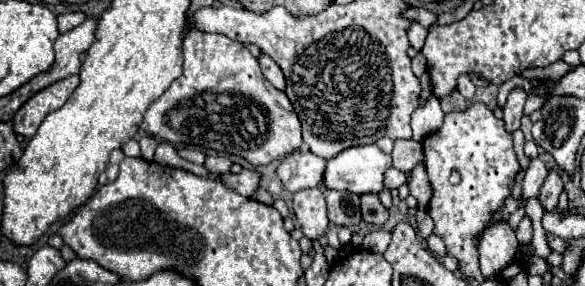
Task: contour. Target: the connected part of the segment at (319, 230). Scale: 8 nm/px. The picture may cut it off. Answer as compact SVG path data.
M319 187L297 191L293 195L293 211L305 237L315 241L327 233L327 227L329 227L327 207L325 207L325 197L319 191Z

